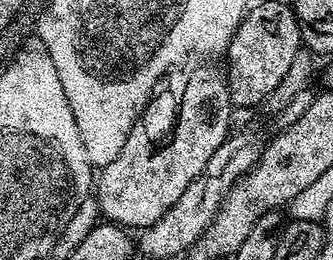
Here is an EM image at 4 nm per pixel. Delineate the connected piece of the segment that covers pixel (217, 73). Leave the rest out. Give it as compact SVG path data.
M199 66L193 72L193 80L189 83L183 104L181 123L178 124L178 136L162 155L154 155L154 159L133 159L127 155L118 155L108 166L101 168L96 179L96 202L99 212L109 222L127 229L145 229L152 227L176 201L180 201L180 193L196 181L206 170L208 161L216 149L226 142L231 134L230 86L221 66Z

